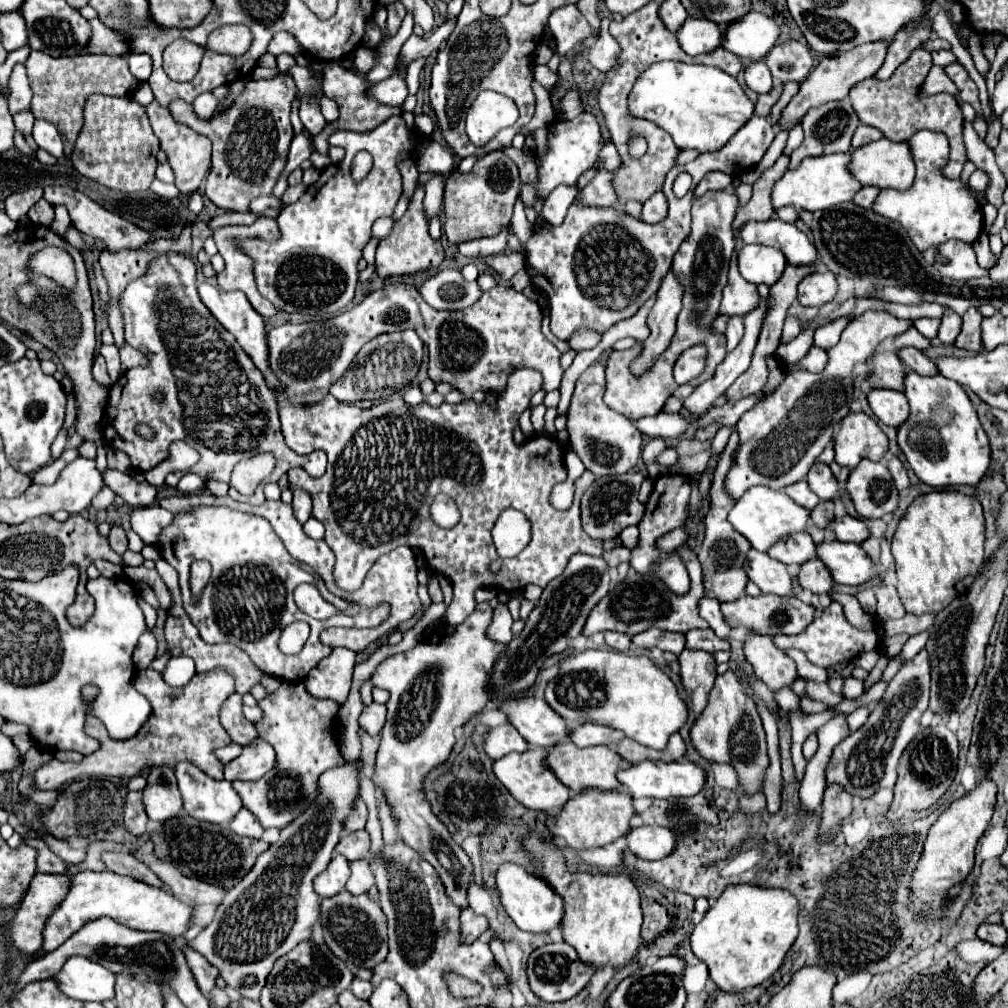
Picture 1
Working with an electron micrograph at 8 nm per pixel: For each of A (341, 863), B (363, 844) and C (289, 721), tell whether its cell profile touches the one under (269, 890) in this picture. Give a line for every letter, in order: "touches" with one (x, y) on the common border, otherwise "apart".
A: touches (319, 875)
B: touches (337, 842)
C: touches (318, 793)

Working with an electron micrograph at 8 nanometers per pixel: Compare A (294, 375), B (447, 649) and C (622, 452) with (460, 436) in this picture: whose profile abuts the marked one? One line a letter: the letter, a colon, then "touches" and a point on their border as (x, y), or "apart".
A: touches (304, 403)
B: touches (462, 621)
C: touches (591, 471)

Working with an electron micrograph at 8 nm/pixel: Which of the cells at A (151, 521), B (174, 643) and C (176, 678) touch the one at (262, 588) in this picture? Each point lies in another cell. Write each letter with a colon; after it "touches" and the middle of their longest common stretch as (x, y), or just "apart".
A: touches (162, 529)
B: touches (197, 628)
C: apart

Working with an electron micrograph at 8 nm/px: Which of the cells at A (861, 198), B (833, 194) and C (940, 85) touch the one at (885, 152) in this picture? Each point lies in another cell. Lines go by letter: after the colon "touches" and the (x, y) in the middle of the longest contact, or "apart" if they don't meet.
A: touches (871, 186)
B: touches (850, 173)
C: apart

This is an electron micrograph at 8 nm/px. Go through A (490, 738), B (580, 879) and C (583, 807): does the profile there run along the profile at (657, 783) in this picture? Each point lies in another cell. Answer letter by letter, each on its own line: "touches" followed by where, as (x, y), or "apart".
A: apart
B: apart
C: touches (627, 791)

